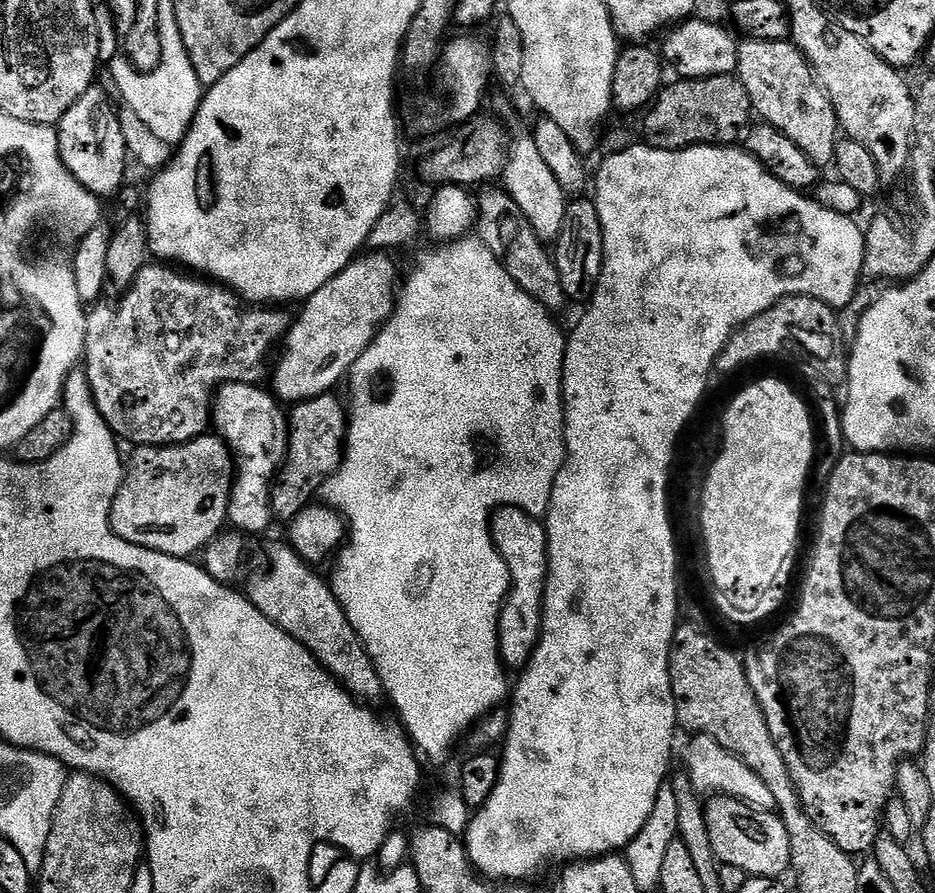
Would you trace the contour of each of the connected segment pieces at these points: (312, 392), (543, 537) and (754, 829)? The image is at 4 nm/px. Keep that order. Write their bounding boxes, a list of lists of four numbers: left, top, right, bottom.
[[270,250,398,406],[488,508,548,670],[703,795,792,877]]

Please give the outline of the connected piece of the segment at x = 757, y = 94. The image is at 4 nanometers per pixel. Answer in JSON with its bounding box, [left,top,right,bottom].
[735,39,838,166]

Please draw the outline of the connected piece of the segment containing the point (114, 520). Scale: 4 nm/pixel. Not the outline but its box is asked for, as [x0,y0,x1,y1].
[110,434,234,557]

